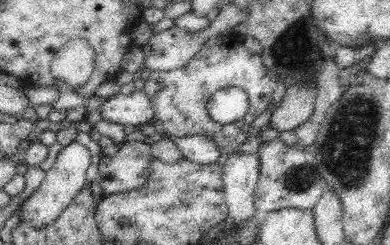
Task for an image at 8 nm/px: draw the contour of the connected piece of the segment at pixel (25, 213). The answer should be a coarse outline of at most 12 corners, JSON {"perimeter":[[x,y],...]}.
{"perimeter":[[77,141],[64,146],[20,220],[45,228],[85,186],[91,158]]}

